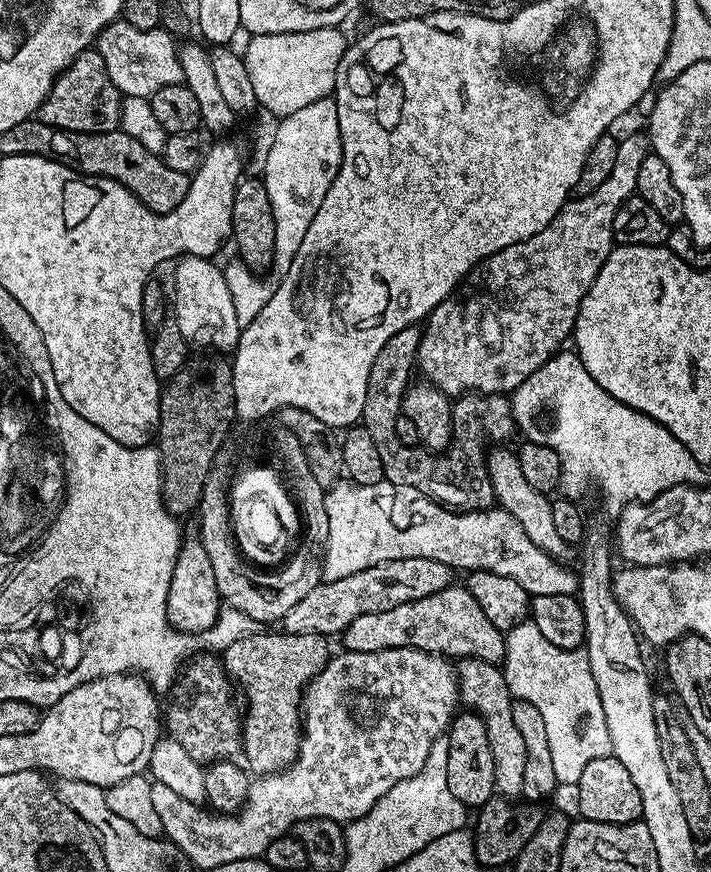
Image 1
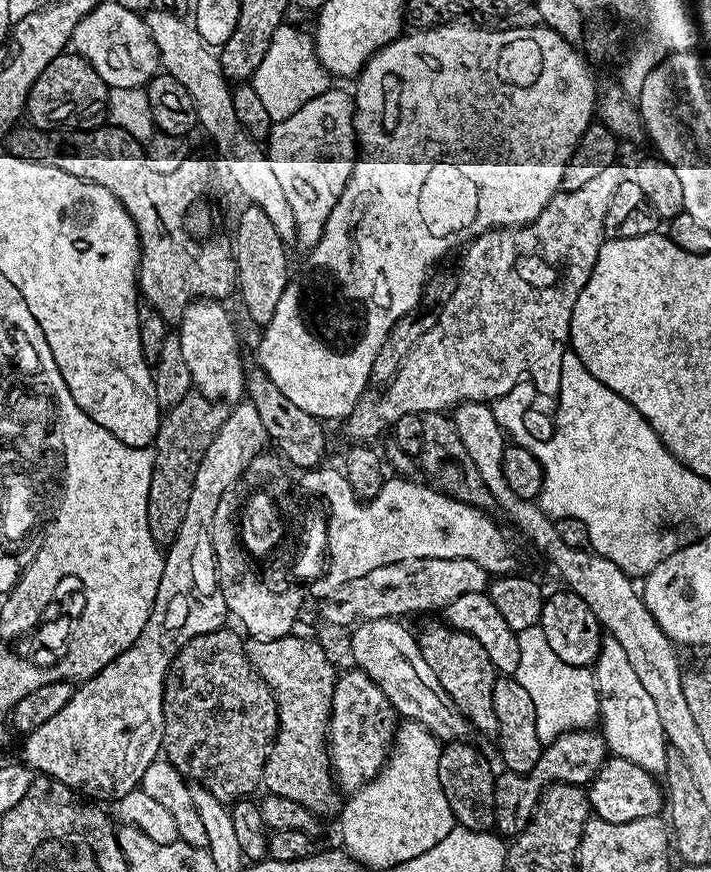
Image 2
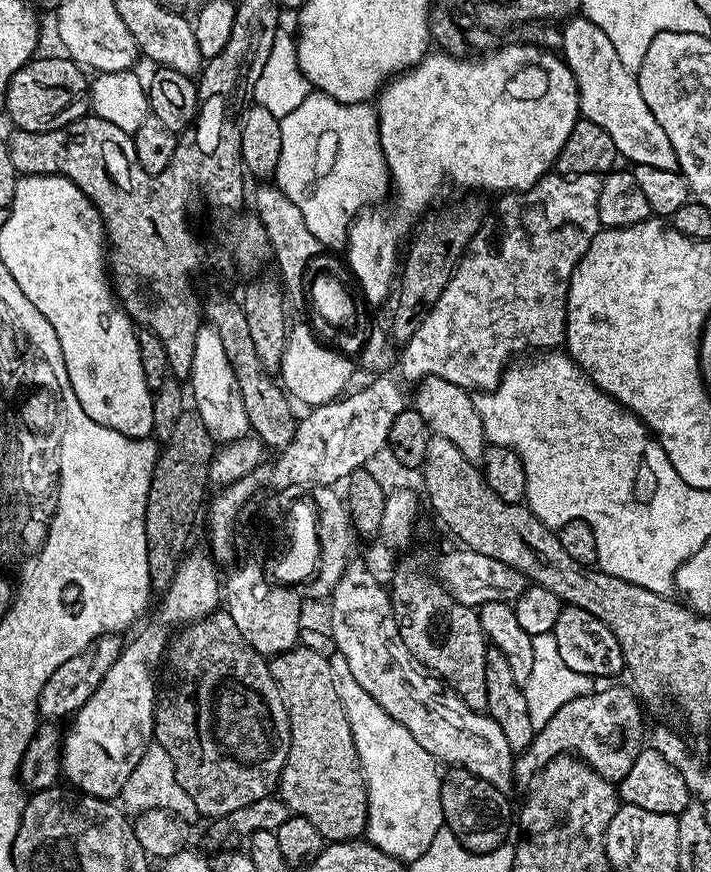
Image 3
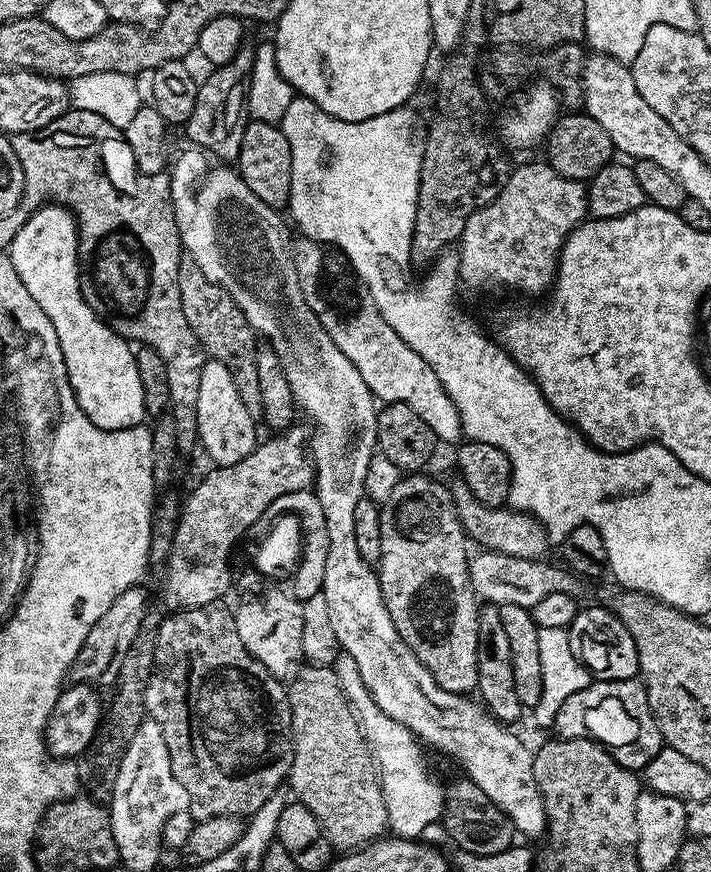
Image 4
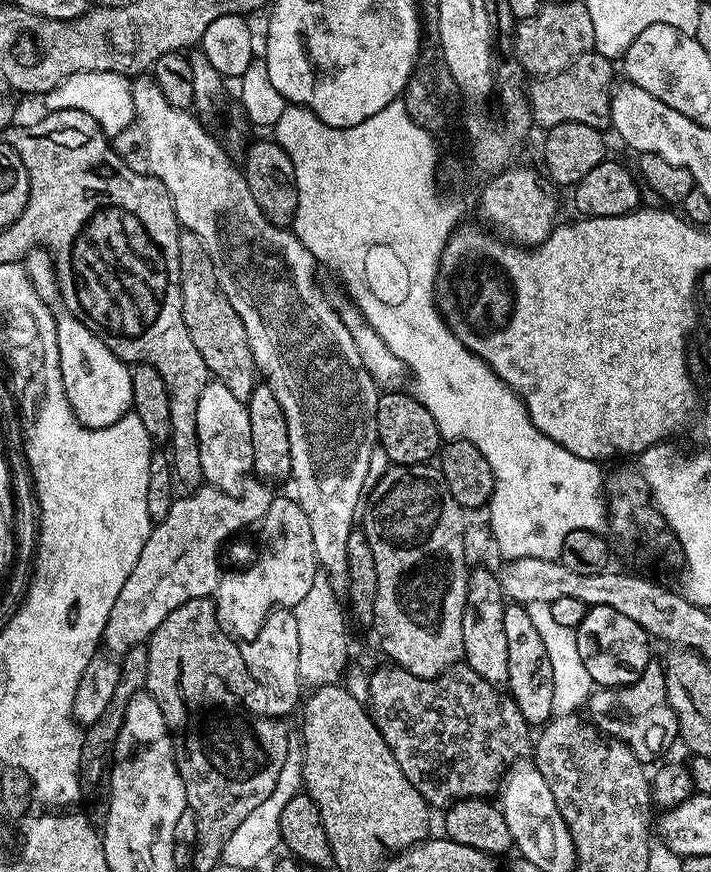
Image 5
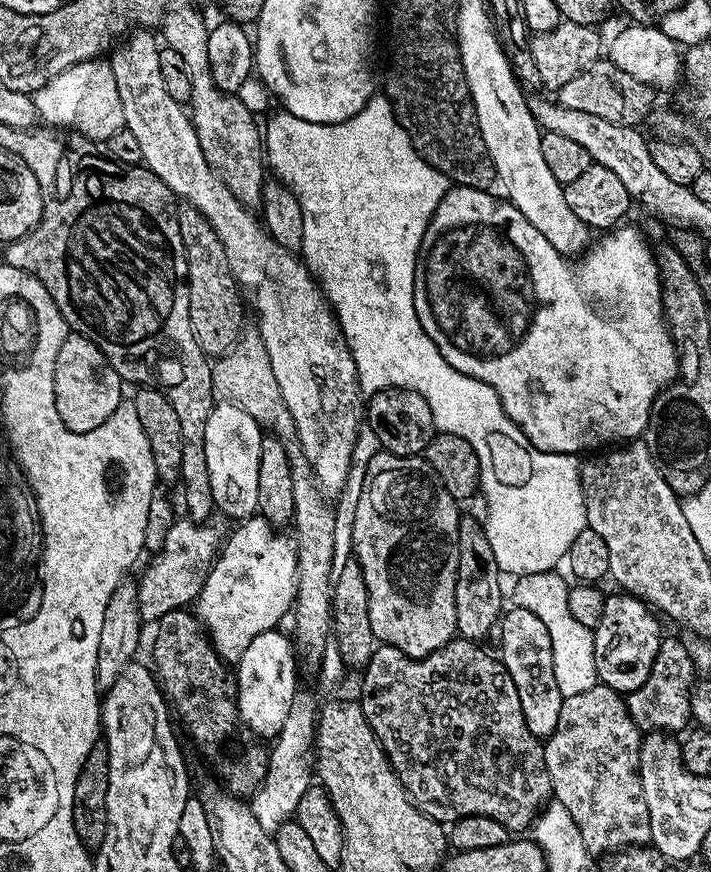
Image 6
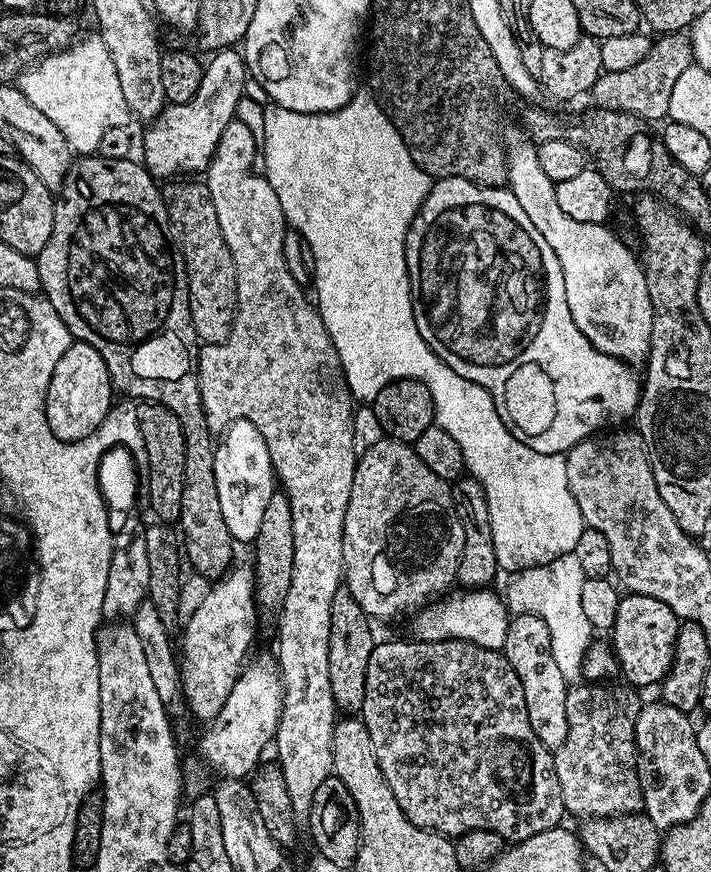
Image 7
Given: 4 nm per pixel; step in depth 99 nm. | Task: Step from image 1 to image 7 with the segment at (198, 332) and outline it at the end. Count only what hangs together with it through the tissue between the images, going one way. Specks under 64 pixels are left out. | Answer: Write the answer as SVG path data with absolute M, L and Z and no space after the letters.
M235 420L224 429L222 435L215 441L214 482L218 482L218 502L222 506L222 518L226 518L226 530L230 530L233 541L251 545L255 541L258 529L262 526L262 513L270 502L270 494L274 491L274 473L270 450L258 434L258 430L248 420Z

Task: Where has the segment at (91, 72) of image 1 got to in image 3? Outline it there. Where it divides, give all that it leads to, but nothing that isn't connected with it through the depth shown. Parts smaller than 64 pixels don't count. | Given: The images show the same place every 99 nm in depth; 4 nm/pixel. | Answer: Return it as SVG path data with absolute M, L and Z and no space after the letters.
M67 55L33 58L10 78L2 108L12 119L12 128L22 132L49 132L58 130L75 120L89 115L90 80L85 69Z

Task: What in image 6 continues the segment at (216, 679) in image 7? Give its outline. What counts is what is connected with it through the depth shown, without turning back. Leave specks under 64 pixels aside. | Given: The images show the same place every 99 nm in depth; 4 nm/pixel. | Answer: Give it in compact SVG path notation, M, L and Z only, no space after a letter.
M249 516L237 523L232 533L227 533L222 547L212 564L210 574L194 601L194 612L204 626L218 655L225 662L239 662L246 654L246 646L258 638L258 634L271 632L284 615L293 611L296 603L296 587L300 573L300 549L295 535L288 536L265 516Z

